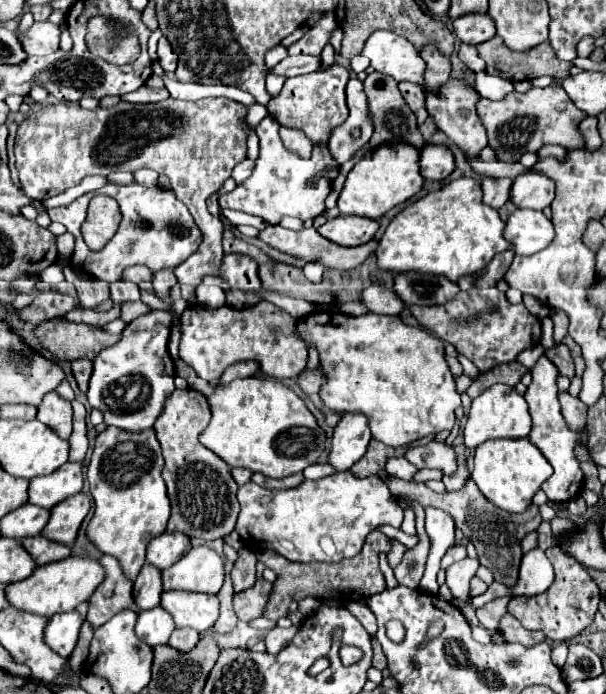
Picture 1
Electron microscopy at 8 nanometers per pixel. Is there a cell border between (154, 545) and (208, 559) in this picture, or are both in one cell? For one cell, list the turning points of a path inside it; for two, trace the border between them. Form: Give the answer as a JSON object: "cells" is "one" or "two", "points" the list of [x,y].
{"cells":"two","points":[[161,571],[170,568],[170,566],[178,562],[190,550],[191,545]]}

